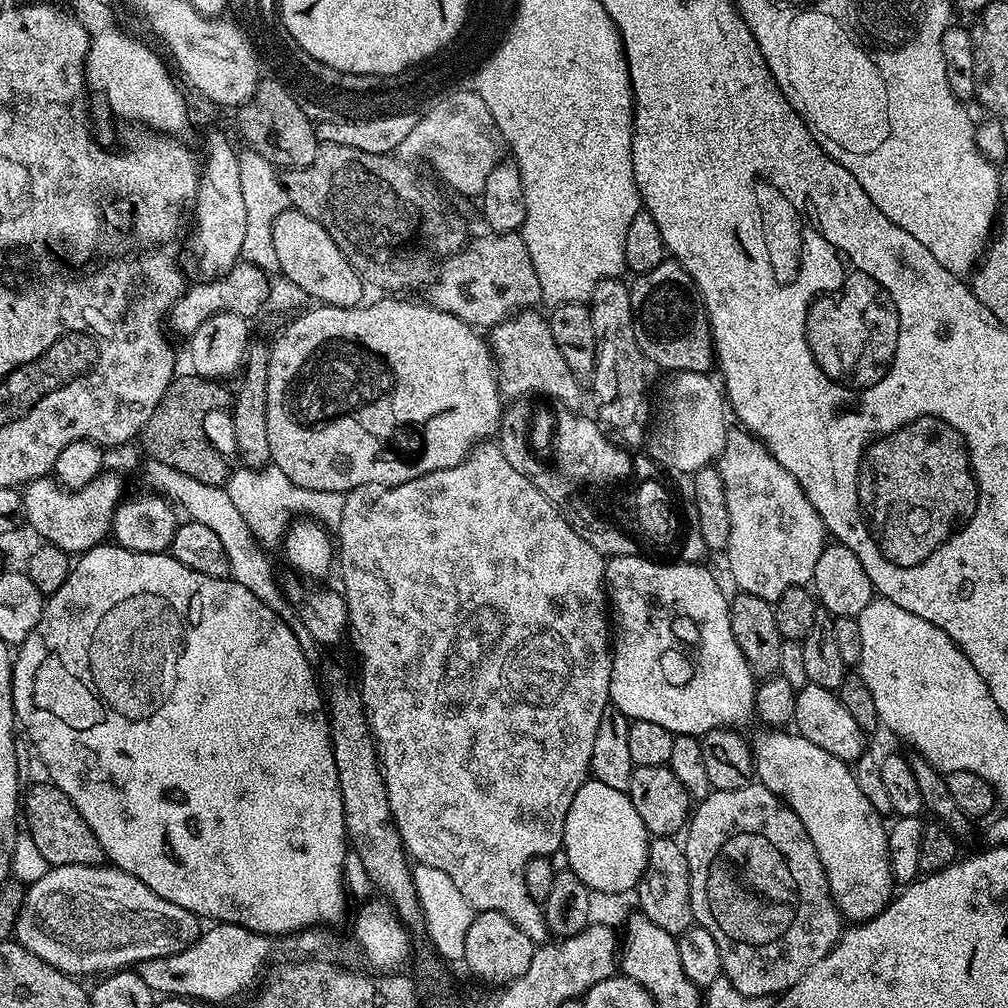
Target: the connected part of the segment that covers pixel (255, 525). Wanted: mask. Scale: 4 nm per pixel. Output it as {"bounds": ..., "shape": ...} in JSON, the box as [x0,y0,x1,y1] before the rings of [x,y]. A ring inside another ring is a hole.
{"bounds":[225,465,346,545],"shape":[[[276,465],[263,467],[240,466],[229,473],[225,484],[230,502],[238,509],[238,514],[246,519],[246,524],[257,540],[263,545],[278,544],[287,533],[293,518],[309,518],[330,530],[339,529],[346,494],[328,490],[306,490],[292,482]]]}

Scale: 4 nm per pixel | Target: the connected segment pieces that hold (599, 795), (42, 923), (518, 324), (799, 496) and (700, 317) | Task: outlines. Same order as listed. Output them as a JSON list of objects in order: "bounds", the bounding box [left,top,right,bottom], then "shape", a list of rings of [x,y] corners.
[{"bounds":[561,778,650,894],"shape":[[[595,778],[584,782],[567,812],[566,822],[563,824],[561,849],[563,856],[566,856],[569,871],[572,871],[589,891],[604,894],[622,894],[630,889],[633,891],[639,885],[641,874],[644,873],[649,843],[650,834],[627,793],[611,789],[606,783],[598,782]]]},{"bounds":[14,866,202,978],"shape":[[[58,866],[57,868],[49,867],[46,878],[38,878],[38,882],[27,885],[20,913],[16,915],[14,940],[15,943],[20,944],[26,950],[30,950],[30,954],[34,954],[42,962],[46,962],[58,971],[65,972],[68,976],[85,978],[84,976],[90,975],[91,972],[108,974],[113,970],[124,970],[129,966],[135,966],[142,960],[162,958],[163,956],[186,950],[200,937],[202,931],[202,925],[200,924],[202,924],[201,917],[195,916],[190,910],[182,910],[182,906],[174,906],[174,902],[166,902],[166,898],[158,898],[158,894],[154,894],[154,890],[150,890],[142,882],[138,882],[138,878],[126,874],[121,868],[115,866],[101,866],[99,868],[91,868],[90,866]]]},{"bounds":[486,310,582,409],"shape":[[[536,310],[518,312],[508,320],[503,320],[500,324],[495,324],[495,326],[487,333],[486,339],[488,341],[488,347],[492,349],[492,358],[496,361],[496,378],[500,382],[500,395],[505,401],[520,402],[525,398],[532,398],[528,396],[549,396],[550,399],[557,400],[557,402],[560,403],[557,405],[563,406],[565,409],[579,409],[578,406],[580,404],[582,385],[580,385],[580,383],[574,378],[574,374],[570,374],[570,366],[566,366],[566,358],[562,358],[562,350],[558,350],[558,342],[554,342],[554,334],[550,334],[550,326],[543,315],[539,316],[539,314],[536,313]]]},{"bounds":[718,430,826,602],"shape":[[[743,430],[729,431],[718,467],[722,474],[722,486],[726,486],[726,507],[730,514],[730,536],[726,557],[732,580],[739,591],[758,594],[758,598],[774,602],[791,588],[803,588],[811,581],[814,566],[822,554],[826,529],[818,510],[810,506],[810,498],[798,486],[794,474],[782,467],[768,449],[756,437]]]},{"bounds":[630,262,714,373],"shape":[[[665,262],[654,266],[654,270],[639,273],[633,280],[636,281],[630,284],[632,329],[645,361],[652,363],[653,360],[658,367],[668,368],[669,373],[711,373],[714,368],[712,330],[690,274],[686,274],[681,264]]]}]

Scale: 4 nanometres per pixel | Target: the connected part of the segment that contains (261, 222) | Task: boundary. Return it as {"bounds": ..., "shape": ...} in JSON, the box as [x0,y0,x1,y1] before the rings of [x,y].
{"bounds":[237,147,291,274],"shape":[[[245,147],[237,153],[239,177],[241,179],[242,202],[245,203],[246,227],[242,238],[241,259],[256,265],[269,274],[279,273],[278,254],[274,249],[273,222],[278,214],[291,207],[291,200],[284,188],[279,173],[270,161],[262,158],[253,148]]]}

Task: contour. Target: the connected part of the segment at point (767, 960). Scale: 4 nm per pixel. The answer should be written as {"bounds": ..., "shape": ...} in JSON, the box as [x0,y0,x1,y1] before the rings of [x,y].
{"bounds":[682,782,842,997],"shape":[[[753,782],[738,790],[722,790],[721,792],[713,790],[709,792],[707,798],[695,805],[686,825],[687,832],[688,837],[682,840],[682,847],[688,863],[692,918],[699,927],[710,930],[710,935],[718,946],[720,970],[723,976],[730,978],[730,982],[734,982],[736,989],[747,996],[775,997],[788,988],[794,987],[815,964],[822,962],[822,958],[826,958],[832,952],[833,946],[839,942],[842,935],[840,911],[836,909],[836,904],[832,901],[832,895],[826,882],[826,874],[822,870],[822,862],[814,850],[814,842],[810,842],[810,834],[806,834],[798,814],[794,814],[783,799],[775,796],[765,784]]]}

